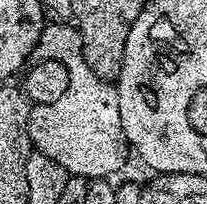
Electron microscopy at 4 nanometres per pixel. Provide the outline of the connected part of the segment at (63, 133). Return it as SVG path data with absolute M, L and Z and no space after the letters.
M68 21L49 22L42 29L40 40L36 42L34 52L37 60L56 59L68 70L68 88L55 96L53 103L36 103L28 118L28 132L32 138L33 148L39 154L50 157L69 176L80 175L83 179L108 179L115 177L124 167L124 162L130 156L130 148L126 137L122 133L122 117L118 114L118 93L109 80L99 79L98 76L86 65L82 57L82 41L80 33Z

